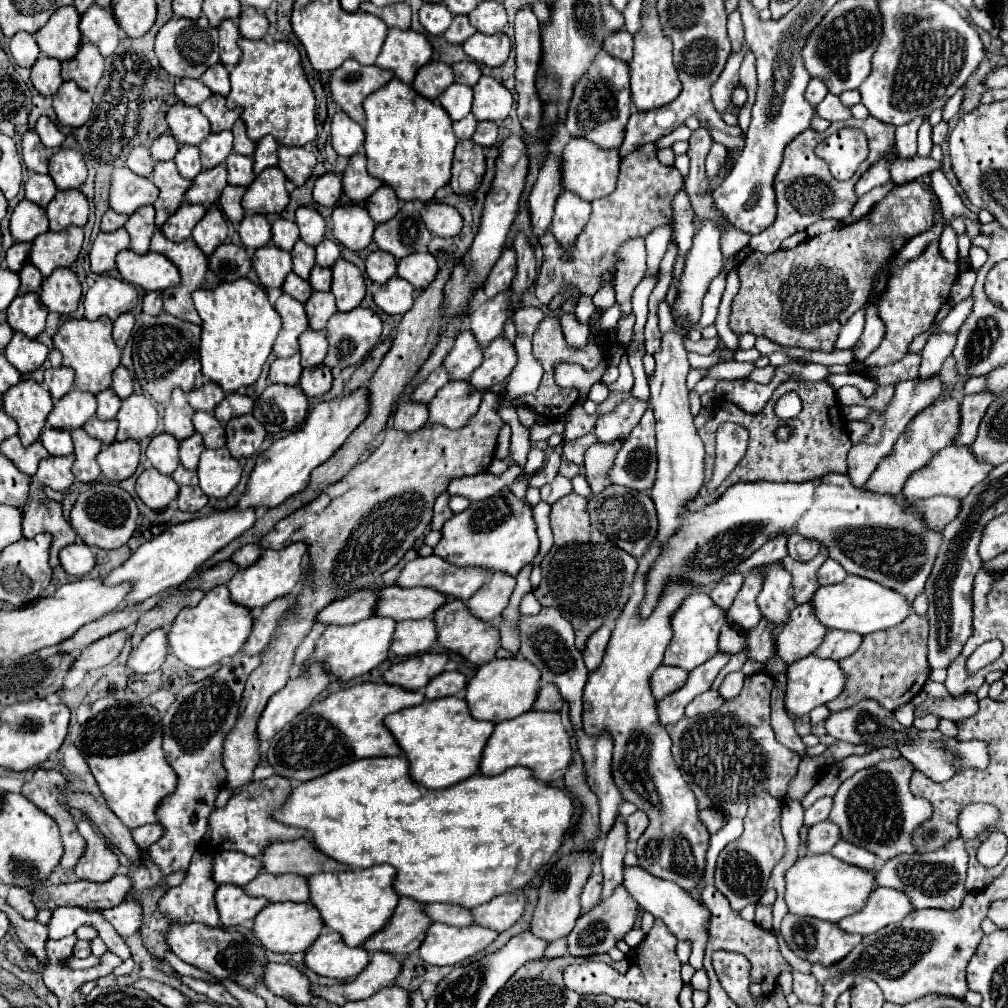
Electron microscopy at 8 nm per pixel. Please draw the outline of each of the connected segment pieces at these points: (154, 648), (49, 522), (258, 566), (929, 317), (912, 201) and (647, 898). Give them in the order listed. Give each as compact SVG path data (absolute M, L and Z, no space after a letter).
M153 630L149 632L137 648L131 648L131 654L127 658L127 668L135 674L149 674L155 672L169 654L169 648L165 644L165 630Z
M31 498L29 506L23 512L23 536L31 538L33 534L39 532L49 532L53 534L53 548L51 548L51 564L53 568L59 566L59 550L75 542L75 530L71 524L63 518L61 504L59 502L49 502L41 504L39 500Z
M295 542L283 550L265 550L261 554L261 560L257 560L249 568L237 572L237 576L233 576L233 580L229 580L227 588L229 588L231 600L239 606L255 610L255 608L267 606L269 602L273 602L277 598L289 596L301 582L301 576L303 576L301 562L303 562L305 554L307 554L307 546L303 542Z
M933 242L931 246L927 246L927 250L919 258L911 260L899 272L893 272L889 276L889 284L887 284L887 288L881 296L881 304L879 304L879 316L885 324L885 338L881 340L879 348L865 358L863 364L867 368L887 366L905 356L911 340L915 336L927 332L933 326L937 312L947 302L951 286L957 280L957 272L959 272L957 262L947 262L939 252L939 244Z
M921 178L901 184L887 196L887 200L875 204L867 216L857 222L845 224L839 230L825 232L803 240L791 250L777 250L773 254L751 252L739 266L739 292L733 298L729 328L735 334L751 332L753 336L769 338L781 346L797 346L807 350L835 350L835 340L841 326L867 304L873 278L889 260L915 236L933 224L933 194L925 190Z
M625 866L625 874L623 874L623 888L627 888L627 892L639 902L639 906L645 912L651 912L655 918L661 918L667 928L675 934L675 936L683 936L693 940L693 954L689 958L689 964L695 970L703 968L703 950L705 950L705 922L709 920L709 912L703 906L703 902L695 896L691 896L687 890L683 890L681 886L669 882L669 880L661 880L657 876L651 876L645 868L641 866Z

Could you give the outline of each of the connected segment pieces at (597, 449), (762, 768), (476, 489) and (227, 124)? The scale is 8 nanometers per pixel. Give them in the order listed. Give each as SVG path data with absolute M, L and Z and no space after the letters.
M593 444L585 454L585 474L591 490L607 488L609 482L605 480L605 472L609 464L613 464L613 456L617 454L621 444Z
M757 672L747 676L741 694L725 700L719 710L707 716L685 716L677 724L669 724L667 732L673 740L673 758L685 782L689 782L695 792L699 810L717 808L731 818L743 818L749 796L761 790L767 790L779 800L785 798L801 756L775 740L769 720L771 688L773 678L765 672Z
M511 464L505 474L501 476L495 476L491 472L481 472L477 476L467 476L467 478L461 478L461 480L453 480L453 484L449 484L449 494L451 496L467 496L471 500L483 500L483 498L489 498L497 492L501 492L503 488L511 486L513 480L519 476L521 472L521 466L517 464Z
M211 94L201 106L199 110L207 116L207 120L211 122L211 132L223 132L223 130L231 130L235 120L239 118L241 110L229 110L225 106L225 98L219 94Z

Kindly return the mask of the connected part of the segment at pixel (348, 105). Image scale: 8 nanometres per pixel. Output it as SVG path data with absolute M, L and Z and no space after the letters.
M347 60L341 64L331 80L329 90L331 98L341 106L343 112L347 112L349 118L363 124L365 112L363 112L363 100L385 86L393 78L393 72L377 68L377 66L365 66L357 60Z

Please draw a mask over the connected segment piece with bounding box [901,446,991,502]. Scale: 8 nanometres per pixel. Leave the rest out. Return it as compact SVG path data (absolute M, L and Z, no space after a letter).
M947 446L941 452L933 454L933 460L923 466L921 470L913 472L905 486L903 486L903 498L913 502L913 500L923 500L923 498L931 498L931 496L951 496L951 498L965 498L969 494L969 490L979 484L981 480L985 480L985 476L991 472L989 464L977 464L977 460L973 460L973 454L969 452L969 448L957 448L957 446Z

